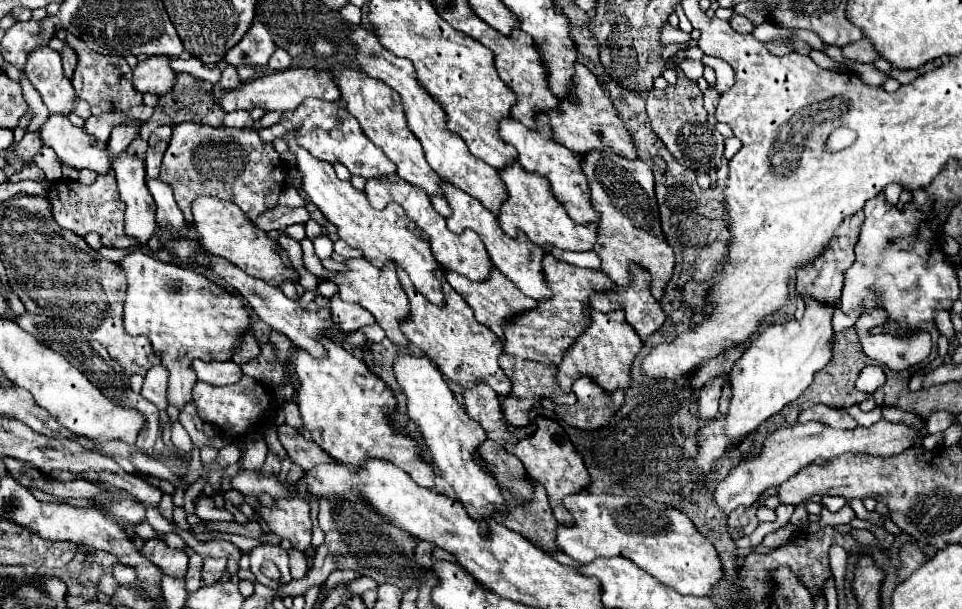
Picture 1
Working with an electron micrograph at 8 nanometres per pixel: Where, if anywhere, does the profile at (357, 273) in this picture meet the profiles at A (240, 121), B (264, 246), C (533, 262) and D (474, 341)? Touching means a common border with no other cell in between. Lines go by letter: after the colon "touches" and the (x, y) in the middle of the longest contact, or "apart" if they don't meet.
A: apart
B: apart
C: apart
D: touches (409, 305)

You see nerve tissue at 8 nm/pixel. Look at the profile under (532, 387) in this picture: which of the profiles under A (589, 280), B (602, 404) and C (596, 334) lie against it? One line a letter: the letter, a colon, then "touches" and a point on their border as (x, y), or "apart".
A: touches (529, 359)
B: touches (559, 403)
C: touches (558, 383)

